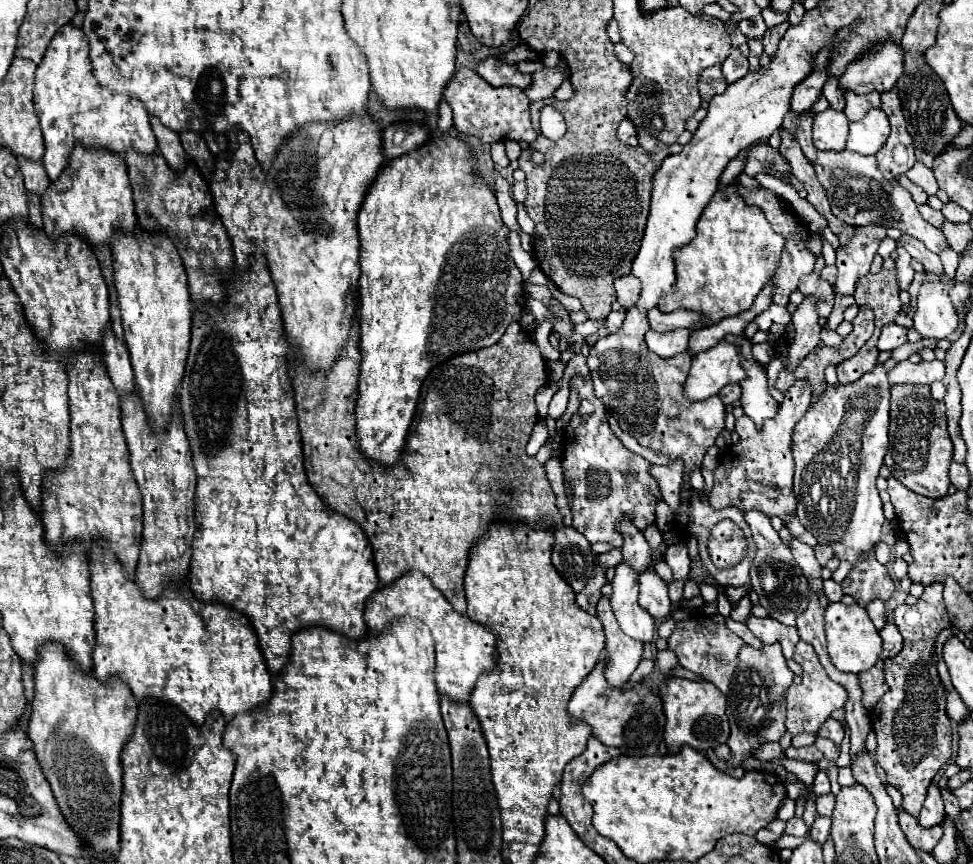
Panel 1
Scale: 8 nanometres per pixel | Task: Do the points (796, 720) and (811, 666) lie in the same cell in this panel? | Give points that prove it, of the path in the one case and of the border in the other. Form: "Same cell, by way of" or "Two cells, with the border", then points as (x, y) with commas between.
Same cell, by way of (814, 710)

